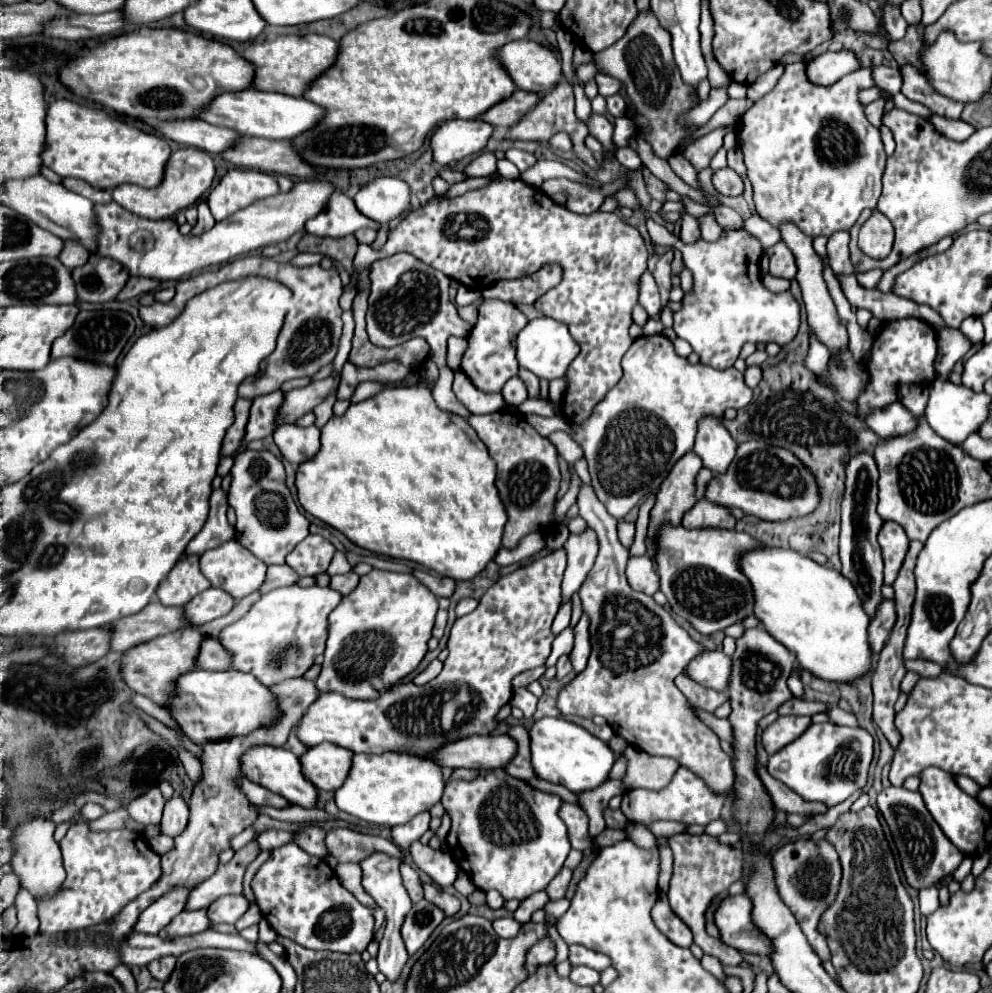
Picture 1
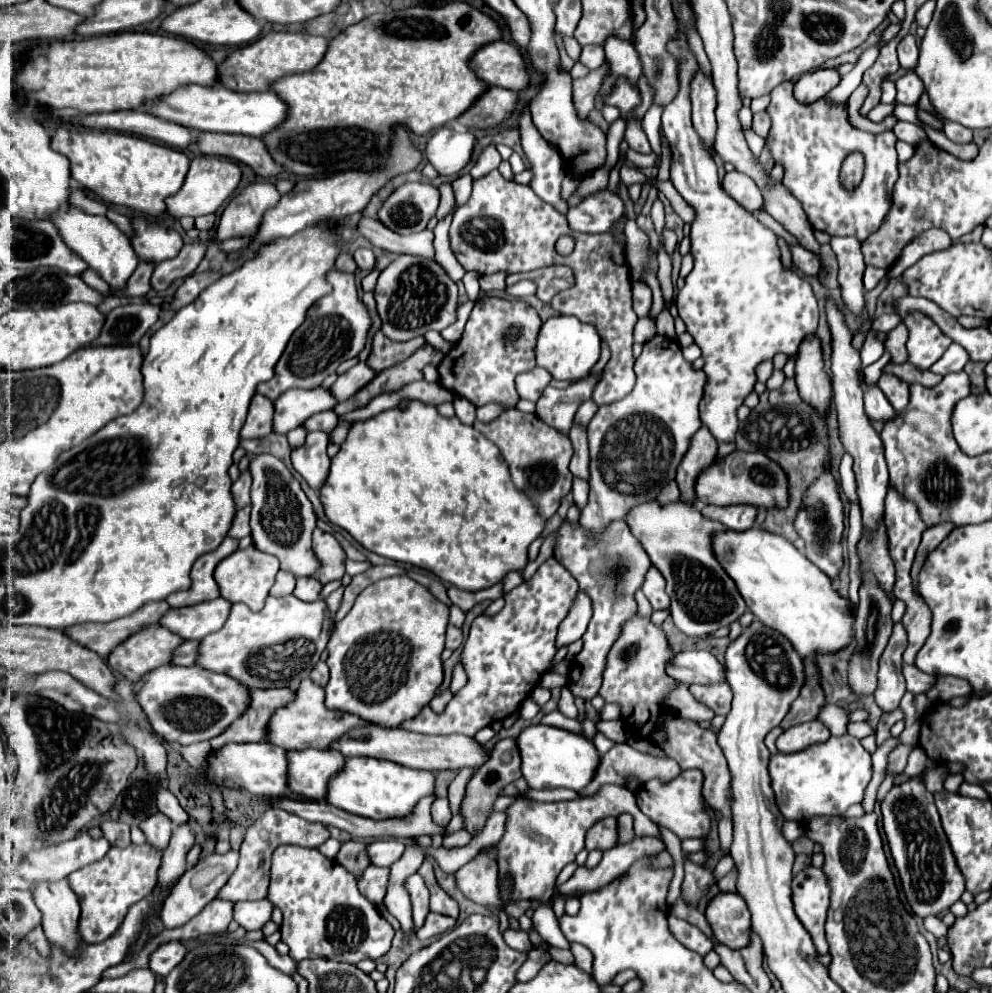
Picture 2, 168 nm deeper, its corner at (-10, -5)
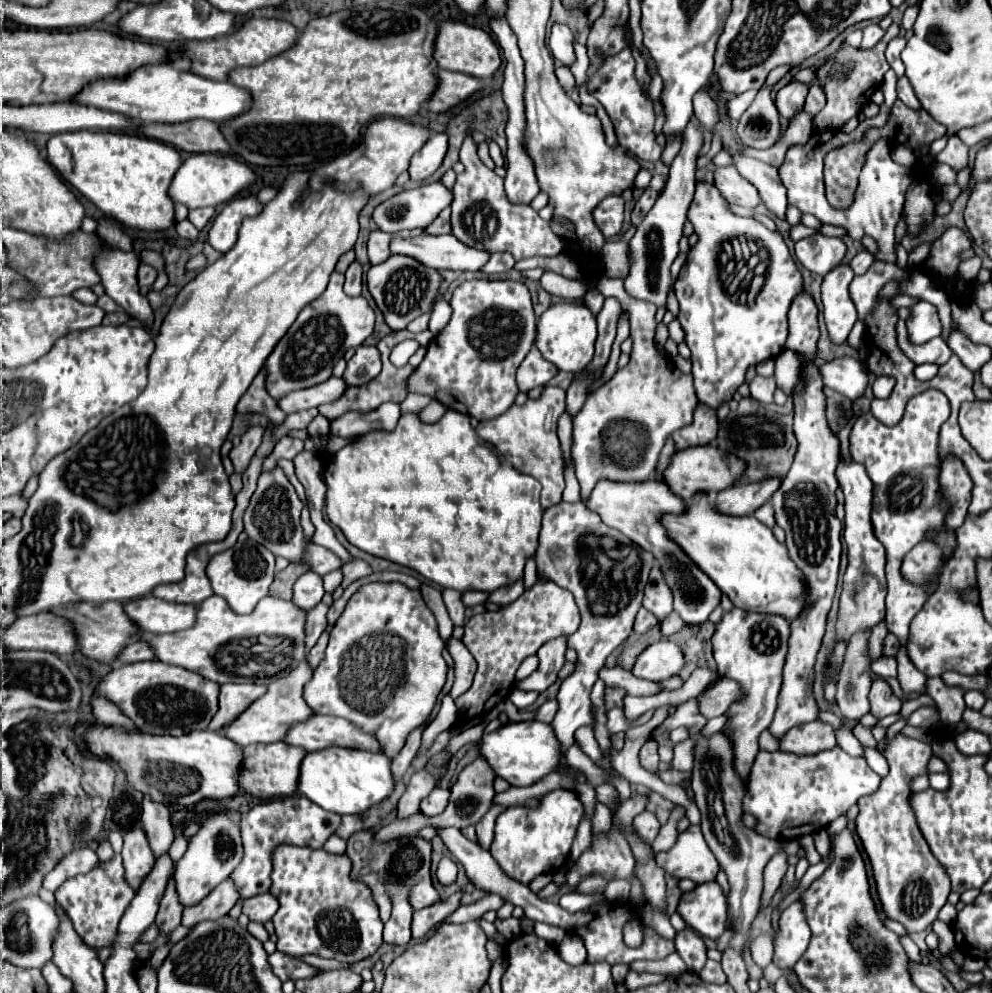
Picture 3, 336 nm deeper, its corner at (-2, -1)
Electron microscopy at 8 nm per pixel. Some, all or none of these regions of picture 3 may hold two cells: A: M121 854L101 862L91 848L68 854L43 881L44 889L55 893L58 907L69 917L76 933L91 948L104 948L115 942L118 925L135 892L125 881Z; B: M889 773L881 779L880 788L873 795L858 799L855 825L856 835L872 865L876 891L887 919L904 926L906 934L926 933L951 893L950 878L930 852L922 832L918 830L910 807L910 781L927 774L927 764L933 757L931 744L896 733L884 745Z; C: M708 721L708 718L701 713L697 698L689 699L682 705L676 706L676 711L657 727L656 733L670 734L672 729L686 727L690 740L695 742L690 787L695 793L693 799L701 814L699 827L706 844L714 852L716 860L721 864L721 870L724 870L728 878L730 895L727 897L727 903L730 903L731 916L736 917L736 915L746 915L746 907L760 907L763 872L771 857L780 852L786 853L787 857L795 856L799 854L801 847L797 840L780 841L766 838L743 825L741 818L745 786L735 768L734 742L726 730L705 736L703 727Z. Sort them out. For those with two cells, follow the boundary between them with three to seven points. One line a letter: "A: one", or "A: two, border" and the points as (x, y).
A: two, border (101, 862), (92, 870), (68, 878), (55, 892)
B: one
C: one

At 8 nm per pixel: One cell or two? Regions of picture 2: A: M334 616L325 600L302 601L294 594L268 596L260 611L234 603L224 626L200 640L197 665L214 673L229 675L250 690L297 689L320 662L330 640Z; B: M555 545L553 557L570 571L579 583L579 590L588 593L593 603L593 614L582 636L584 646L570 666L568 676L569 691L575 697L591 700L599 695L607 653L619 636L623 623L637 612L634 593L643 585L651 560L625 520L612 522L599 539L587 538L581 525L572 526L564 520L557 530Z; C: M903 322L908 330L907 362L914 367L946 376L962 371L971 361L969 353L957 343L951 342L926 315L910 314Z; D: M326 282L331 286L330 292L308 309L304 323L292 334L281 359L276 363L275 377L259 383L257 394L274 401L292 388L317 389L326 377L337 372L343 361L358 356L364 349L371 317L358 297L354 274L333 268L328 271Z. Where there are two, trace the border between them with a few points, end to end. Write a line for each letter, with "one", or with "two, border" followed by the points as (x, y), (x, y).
A: one
B: one
C: two, border (951, 342), (941, 356), (929, 369)
D: one

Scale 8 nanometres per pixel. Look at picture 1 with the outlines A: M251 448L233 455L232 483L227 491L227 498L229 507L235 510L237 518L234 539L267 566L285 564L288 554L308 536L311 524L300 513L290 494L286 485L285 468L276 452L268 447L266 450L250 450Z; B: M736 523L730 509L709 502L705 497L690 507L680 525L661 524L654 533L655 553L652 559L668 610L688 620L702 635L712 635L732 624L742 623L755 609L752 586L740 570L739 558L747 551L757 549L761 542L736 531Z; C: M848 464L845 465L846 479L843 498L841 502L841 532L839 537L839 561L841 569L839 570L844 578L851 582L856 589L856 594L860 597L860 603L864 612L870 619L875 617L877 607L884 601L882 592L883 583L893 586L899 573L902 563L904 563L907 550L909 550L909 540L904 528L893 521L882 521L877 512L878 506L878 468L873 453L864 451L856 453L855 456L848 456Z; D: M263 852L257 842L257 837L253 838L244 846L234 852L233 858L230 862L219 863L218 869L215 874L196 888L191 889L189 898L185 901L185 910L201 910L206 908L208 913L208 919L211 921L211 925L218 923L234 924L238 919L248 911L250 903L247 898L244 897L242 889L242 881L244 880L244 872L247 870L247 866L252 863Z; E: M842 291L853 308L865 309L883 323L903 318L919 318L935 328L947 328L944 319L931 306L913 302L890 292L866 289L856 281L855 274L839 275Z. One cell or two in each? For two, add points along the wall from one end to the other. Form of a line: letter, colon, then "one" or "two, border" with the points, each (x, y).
A: one
B: two, border (681, 525), (685, 527), (717, 526), (734, 529)
C: two, border (883, 521), (876, 537), (880, 546), (883, 582)
D: two, border (242, 895), (227, 894), (220, 896), (207, 909)
E: one

